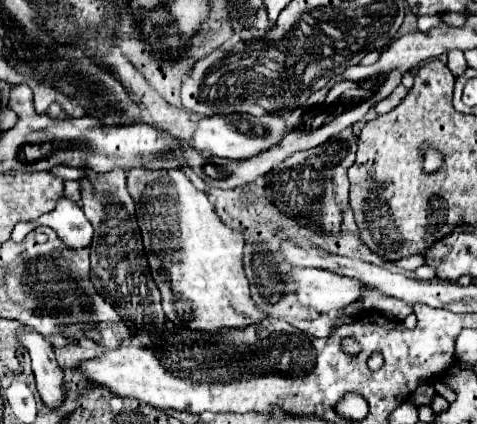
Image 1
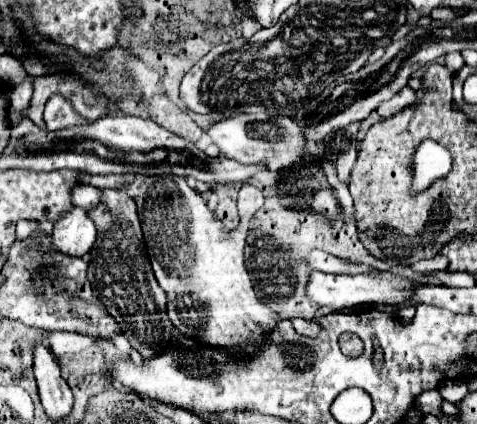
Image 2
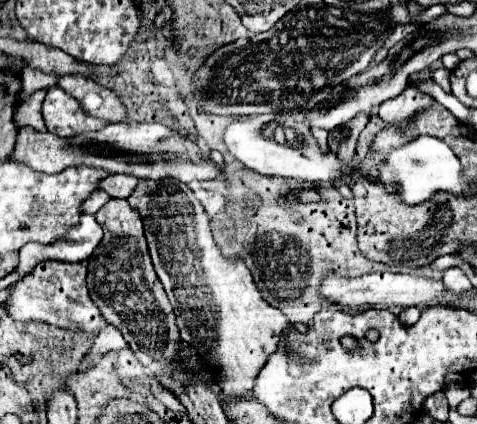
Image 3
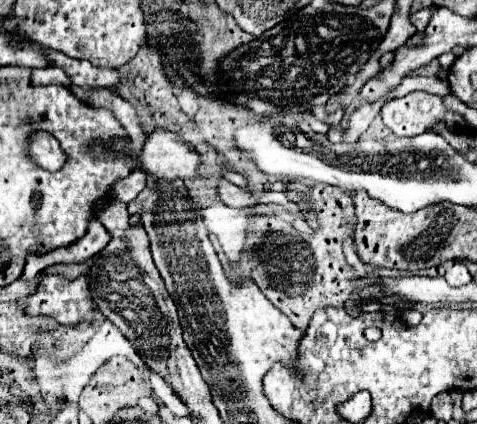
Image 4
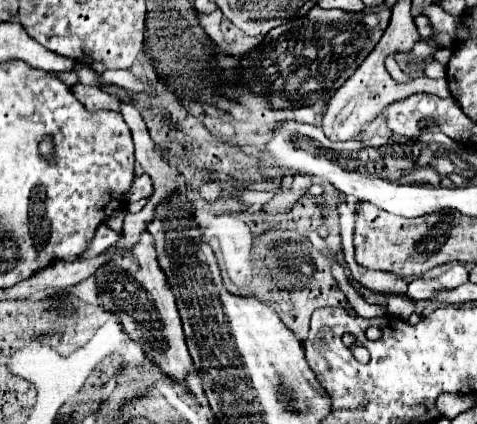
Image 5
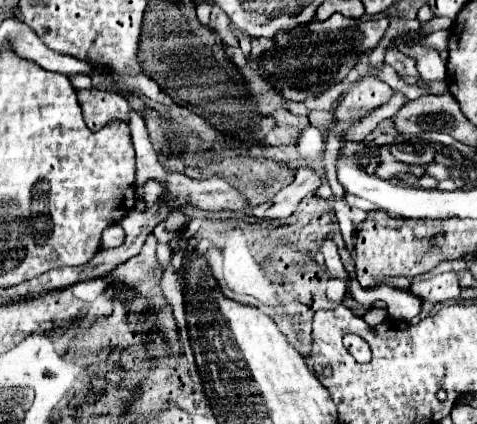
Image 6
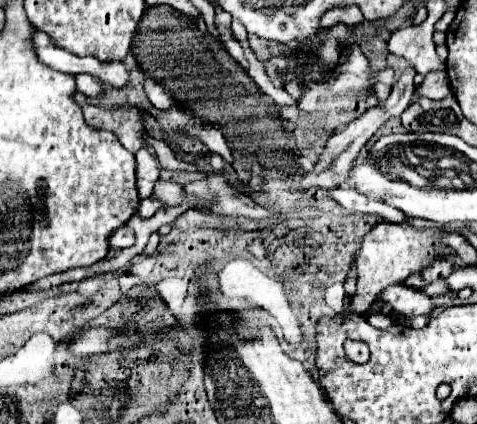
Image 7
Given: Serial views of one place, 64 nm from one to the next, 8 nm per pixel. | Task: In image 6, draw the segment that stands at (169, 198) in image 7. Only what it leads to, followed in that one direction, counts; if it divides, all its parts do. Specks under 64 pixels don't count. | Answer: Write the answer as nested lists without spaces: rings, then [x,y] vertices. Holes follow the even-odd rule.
[[[158,180],[146,182],[146,186],[144,186],[144,200],[146,200],[146,204],[152,206],[156,200],[160,200],[160,196],[164,196],[164,192],[166,192],[166,186],[160,184]]]

